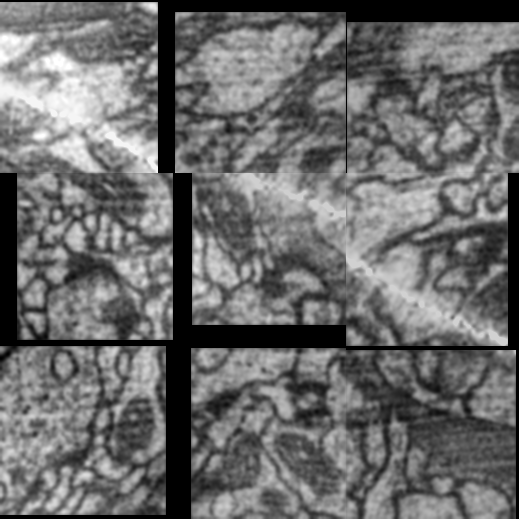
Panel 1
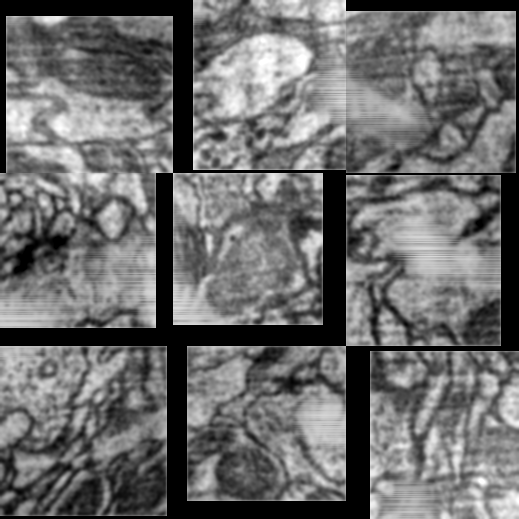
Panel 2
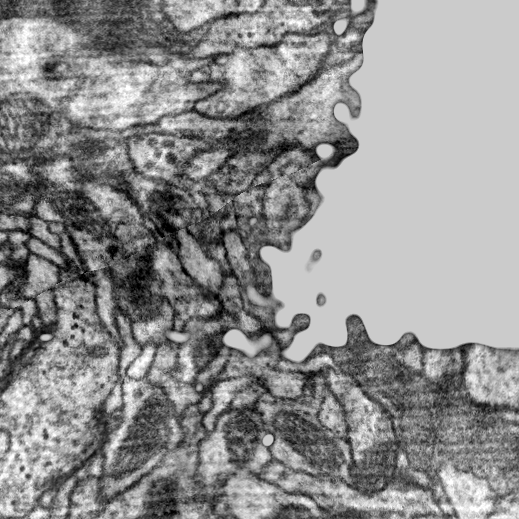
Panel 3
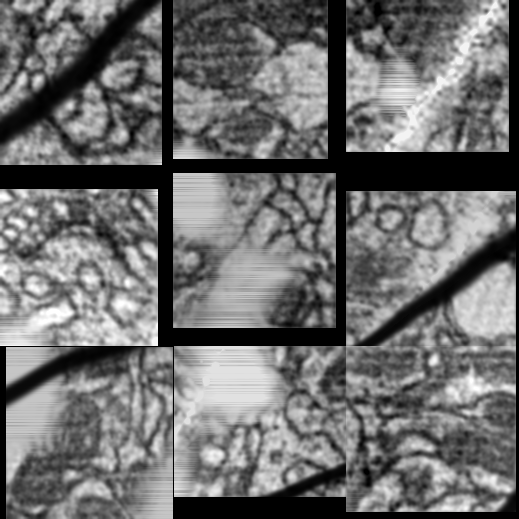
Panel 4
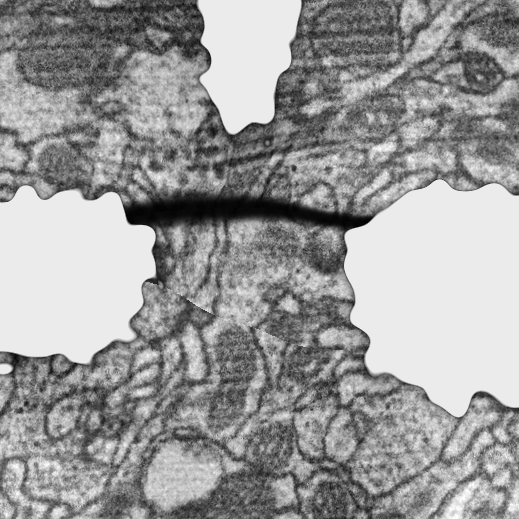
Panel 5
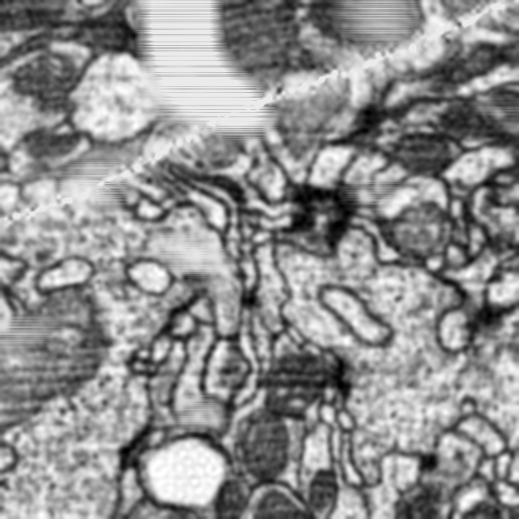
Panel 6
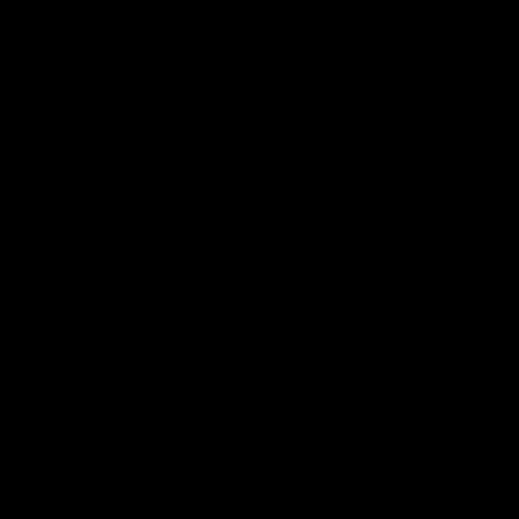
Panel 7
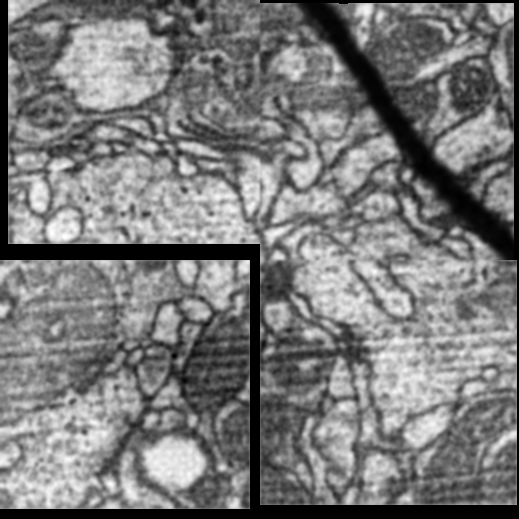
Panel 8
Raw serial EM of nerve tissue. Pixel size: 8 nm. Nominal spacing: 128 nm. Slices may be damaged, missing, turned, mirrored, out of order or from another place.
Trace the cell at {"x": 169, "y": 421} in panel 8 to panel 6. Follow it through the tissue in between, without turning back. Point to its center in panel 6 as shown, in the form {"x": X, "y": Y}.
{"x": 212, "y": 417}

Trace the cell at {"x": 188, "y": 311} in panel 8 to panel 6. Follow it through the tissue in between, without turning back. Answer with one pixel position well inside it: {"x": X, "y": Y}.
{"x": 201, "y": 310}

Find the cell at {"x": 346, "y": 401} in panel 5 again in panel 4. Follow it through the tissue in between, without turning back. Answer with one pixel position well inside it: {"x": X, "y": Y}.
{"x": 158, "y": 352}

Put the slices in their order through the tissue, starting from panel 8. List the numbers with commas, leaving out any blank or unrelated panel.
8, 6, 4, 5, 2, 1, 3

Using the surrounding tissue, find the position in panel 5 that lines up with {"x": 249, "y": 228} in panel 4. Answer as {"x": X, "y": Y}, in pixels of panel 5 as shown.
{"x": 455, "y": 431}

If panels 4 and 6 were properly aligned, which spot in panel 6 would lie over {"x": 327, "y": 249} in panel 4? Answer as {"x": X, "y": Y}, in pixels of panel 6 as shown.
{"x": 514, "y": 478}

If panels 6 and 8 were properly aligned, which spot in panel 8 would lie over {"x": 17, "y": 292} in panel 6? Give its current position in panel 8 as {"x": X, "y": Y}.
{"x": 21, "y": 274}

